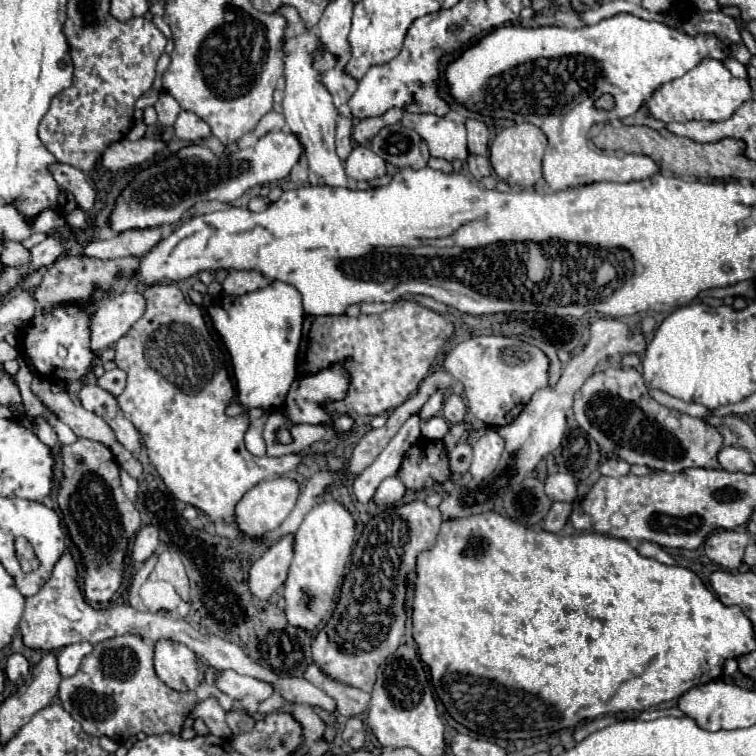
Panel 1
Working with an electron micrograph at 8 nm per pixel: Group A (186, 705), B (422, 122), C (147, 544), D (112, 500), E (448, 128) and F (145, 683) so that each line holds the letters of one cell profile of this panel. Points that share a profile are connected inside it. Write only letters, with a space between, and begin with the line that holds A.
A F
B E
C
D

